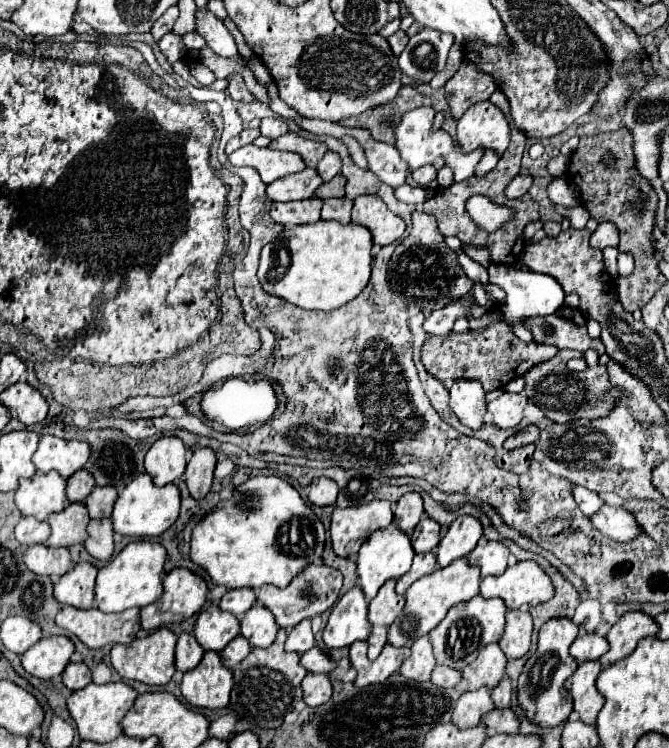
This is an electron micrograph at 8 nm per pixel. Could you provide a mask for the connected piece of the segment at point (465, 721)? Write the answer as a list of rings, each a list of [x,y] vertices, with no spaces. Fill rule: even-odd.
[[[487,688],[465,692],[453,708],[453,724],[461,730],[477,726],[481,722],[481,718],[493,708],[489,694],[491,692]]]

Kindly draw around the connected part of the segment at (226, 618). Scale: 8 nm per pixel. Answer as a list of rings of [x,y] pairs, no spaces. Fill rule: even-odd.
[[[209,606],[199,614],[193,636],[203,650],[221,652],[235,636],[239,636],[239,620],[219,606]]]

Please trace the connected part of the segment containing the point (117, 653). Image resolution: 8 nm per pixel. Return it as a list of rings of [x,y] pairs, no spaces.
[[[159,628],[151,636],[135,640],[129,646],[115,644],[111,650],[111,666],[117,670],[121,678],[137,680],[149,686],[167,684],[175,674],[175,644],[177,644],[177,636],[167,628]]]

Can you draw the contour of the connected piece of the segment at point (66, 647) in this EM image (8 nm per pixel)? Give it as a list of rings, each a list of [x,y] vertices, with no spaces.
[[[49,636],[41,638],[35,646],[31,646],[21,656],[21,664],[27,674],[41,680],[49,680],[65,670],[73,652],[75,646],[67,636]]]

